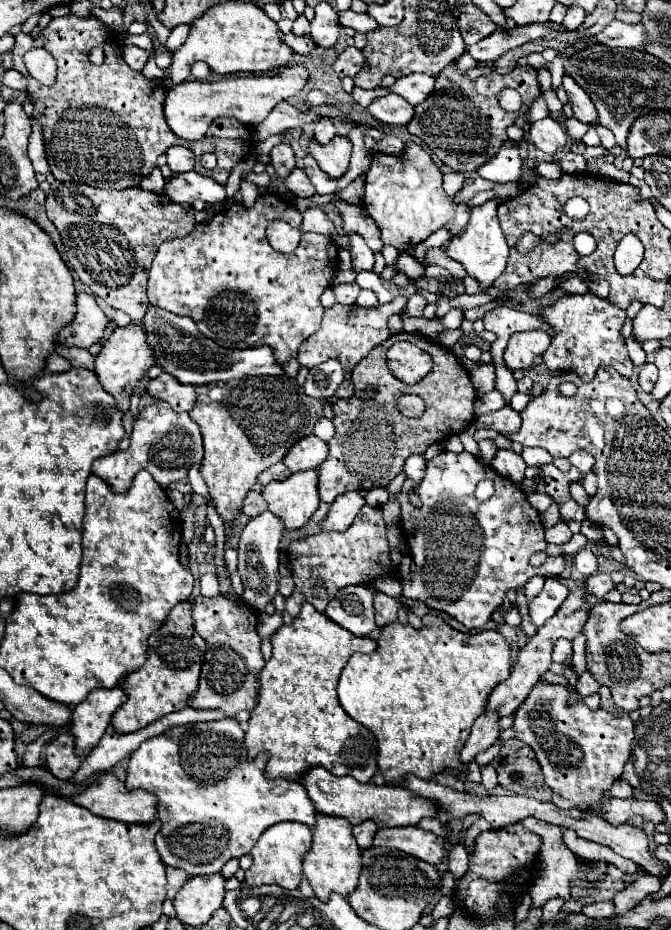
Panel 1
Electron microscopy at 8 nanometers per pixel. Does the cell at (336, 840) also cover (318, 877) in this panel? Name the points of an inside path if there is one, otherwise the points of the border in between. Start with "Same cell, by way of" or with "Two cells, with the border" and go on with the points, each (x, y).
Same cell, by way of (332, 872)

